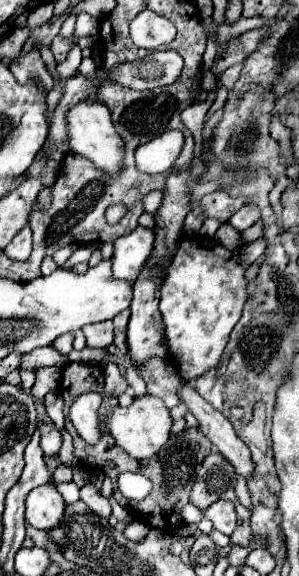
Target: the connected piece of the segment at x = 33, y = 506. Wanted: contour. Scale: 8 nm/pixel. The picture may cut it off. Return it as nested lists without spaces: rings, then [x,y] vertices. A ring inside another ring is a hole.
[[[53,483],[41,485],[27,495],[25,519],[27,519],[29,525],[33,525],[37,529],[49,531],[55,525],[59,525],[63,511],[65,511],[65,501],[57,493]]]

